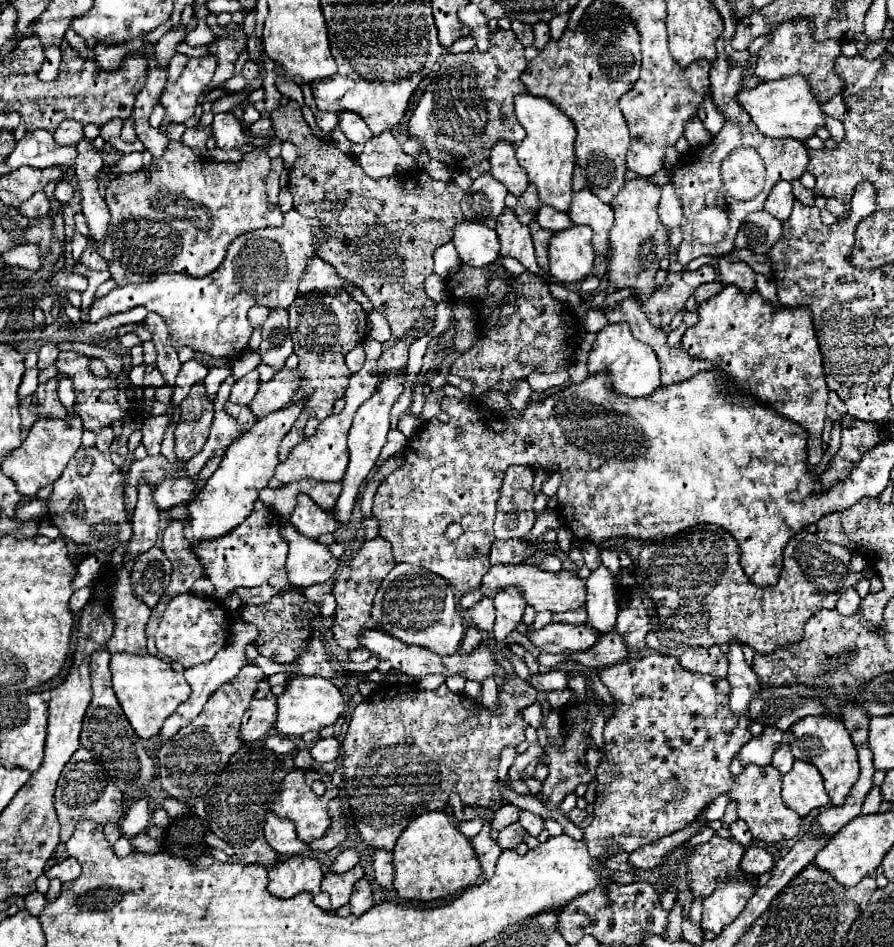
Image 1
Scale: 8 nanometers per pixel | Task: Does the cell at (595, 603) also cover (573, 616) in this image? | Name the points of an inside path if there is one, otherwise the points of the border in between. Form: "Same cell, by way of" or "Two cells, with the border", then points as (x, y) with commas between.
Two cells, with the border (585, 606), (588, 614), (588, 619), (586, 619), (586, 623)

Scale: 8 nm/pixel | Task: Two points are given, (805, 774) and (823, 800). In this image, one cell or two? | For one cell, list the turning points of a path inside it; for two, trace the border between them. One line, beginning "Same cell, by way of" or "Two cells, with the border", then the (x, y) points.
Same cell, by way of (813, 787)

